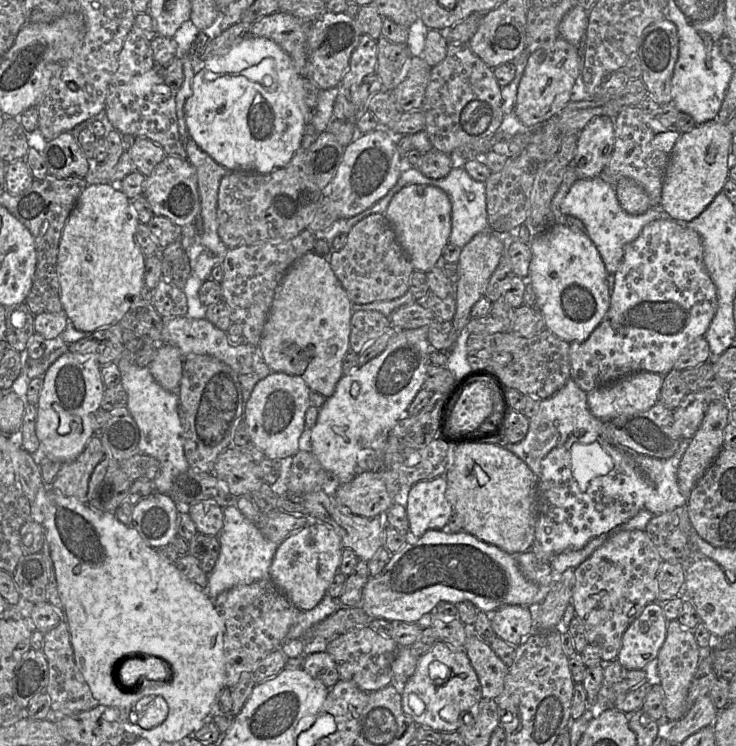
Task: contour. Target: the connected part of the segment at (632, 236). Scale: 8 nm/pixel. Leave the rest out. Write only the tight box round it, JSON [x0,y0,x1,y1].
[559,176,672,276]

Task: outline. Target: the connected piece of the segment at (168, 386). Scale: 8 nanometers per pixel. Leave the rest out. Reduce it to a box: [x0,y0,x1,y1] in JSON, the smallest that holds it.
[147,344,184,392]

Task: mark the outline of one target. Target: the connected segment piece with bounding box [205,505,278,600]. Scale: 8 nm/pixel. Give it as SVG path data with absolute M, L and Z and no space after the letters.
M234 505L224 508L223 528L218 535L220 552L213 570L208 574L207 595L214 600L220 593L235 586L270 579L269 568L278 545L268 540L259 528Z

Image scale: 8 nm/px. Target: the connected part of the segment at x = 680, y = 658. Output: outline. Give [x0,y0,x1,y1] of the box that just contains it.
[645,620,701,728]

